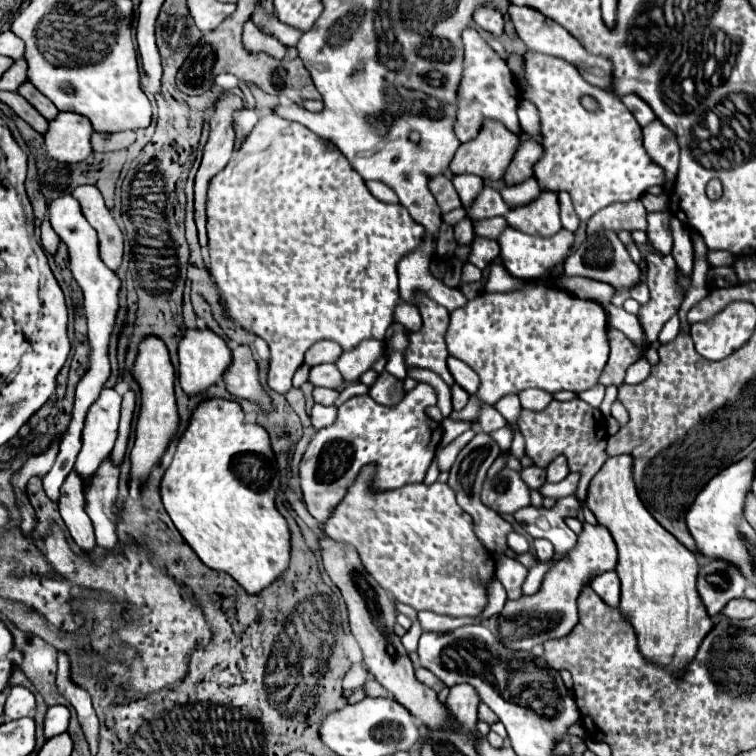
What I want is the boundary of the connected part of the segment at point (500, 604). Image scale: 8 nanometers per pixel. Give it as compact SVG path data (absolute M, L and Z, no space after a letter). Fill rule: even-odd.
M493 580L493 584L489 586L489 606L485 608L487 612L483 614L483 618L489 618L493 614L500 614L507 600L507 593L499 580Z

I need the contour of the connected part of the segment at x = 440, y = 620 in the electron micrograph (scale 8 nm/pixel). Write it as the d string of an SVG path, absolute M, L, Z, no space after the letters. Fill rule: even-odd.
M419 612L419 624L427 632L449 632L459 626L479 622L479 620L467 620L467 618L449 618L449 616L439 616L435 612Z

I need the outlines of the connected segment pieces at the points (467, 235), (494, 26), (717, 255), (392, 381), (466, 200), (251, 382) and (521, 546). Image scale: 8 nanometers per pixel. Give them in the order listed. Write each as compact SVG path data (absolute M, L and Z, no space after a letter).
M465 216L459 224L455 224L455 240L459 244L469 244L473 240L473 224L469 216Z
M479 8L479 10L475 10L473 22L479 28L491 32L493 36L501 36L503 34L503 28L505 28L505 20L503 20L501 12L499 10L493 10L493 8Z
M709 252L707 254L707 260L709 260L709 264L713 266L713 268L717 268L717 266L731 266L733 264L733 254L729 254L729 252Z
M381 372L377 382L369 388L369 396L379 404L395 406L397 402L401 402L401 398L405 398L403 380L391 376L389 372Z
M461 174L461 176L453 176L453 186L455 186L455 190L457 190L463 206L469 208L475 202L477 194L483 190L485 184L483 184L483 180L479 176Z
M237 346L233 350L233 364L229 366L229 370L223 376L227 390L235 396L235 398L245 398L251 402L257 402L261 406L261 410L267 412L267 408L271 410L271 402L269 402L269 394L265 392L265 388L259 382L259 366L255 362L255 358L251 356L249 346Z
M511 532L511 534L507 536L507 544L509 544L509 548L515 550L517 554L523 554L523 552L529 550L529 542L527 542L527 538L521 536L521 534L517 534L517 532Z

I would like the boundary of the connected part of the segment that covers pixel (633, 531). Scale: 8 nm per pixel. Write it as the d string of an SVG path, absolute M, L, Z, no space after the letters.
M611 456L589 484L585 504L597 522L609 528L617 550L617 574L621 580L621 612L633 624L643 656L679 672L693 660L701 640L713 628L697 594L699 564L673 534L669 534L643 506L633 482L633 456Z

